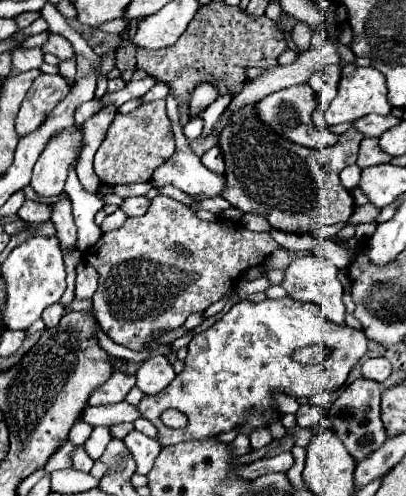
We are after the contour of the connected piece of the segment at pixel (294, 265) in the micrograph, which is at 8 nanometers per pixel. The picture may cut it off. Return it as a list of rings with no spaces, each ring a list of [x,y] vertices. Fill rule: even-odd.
[[[315,255],[293,259],[285,269],[285,279],[281,281],[281,287],[287,291],[287,295],[295,301],[311,301],[317,303],[323,311],[325,319],[333,325],[345,325],[345,305],[343,305],[343,285],[337,281],[337,267],[325,259],[317,259]]]

